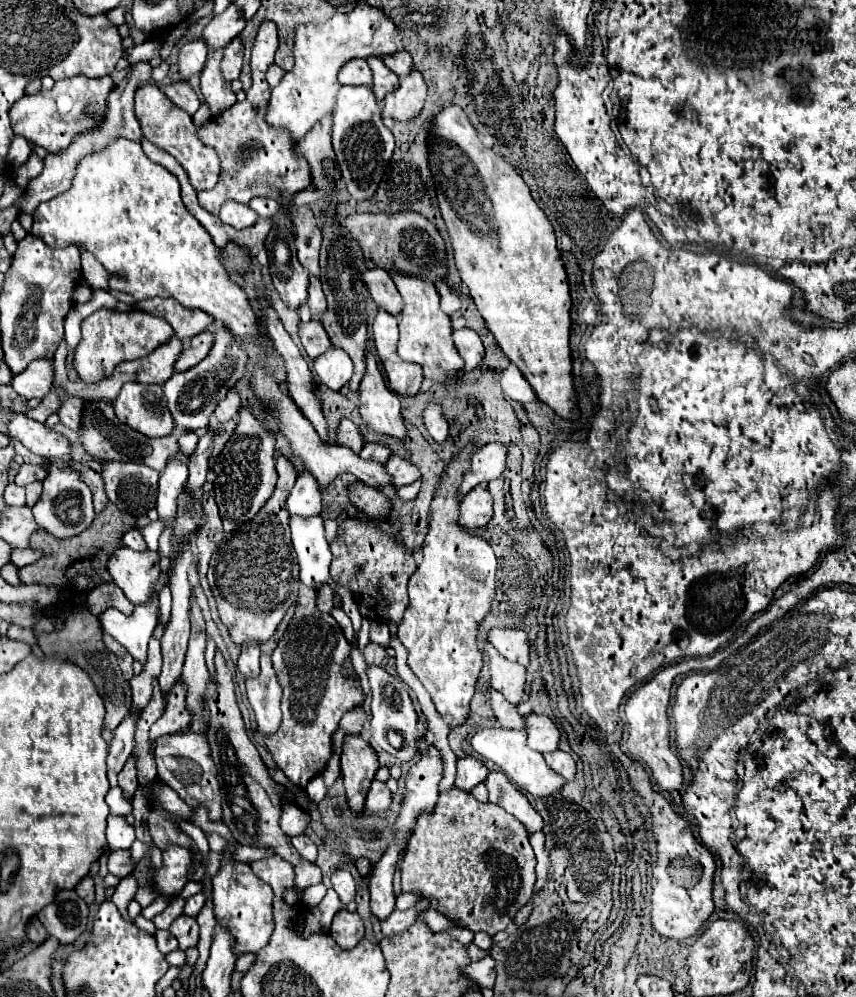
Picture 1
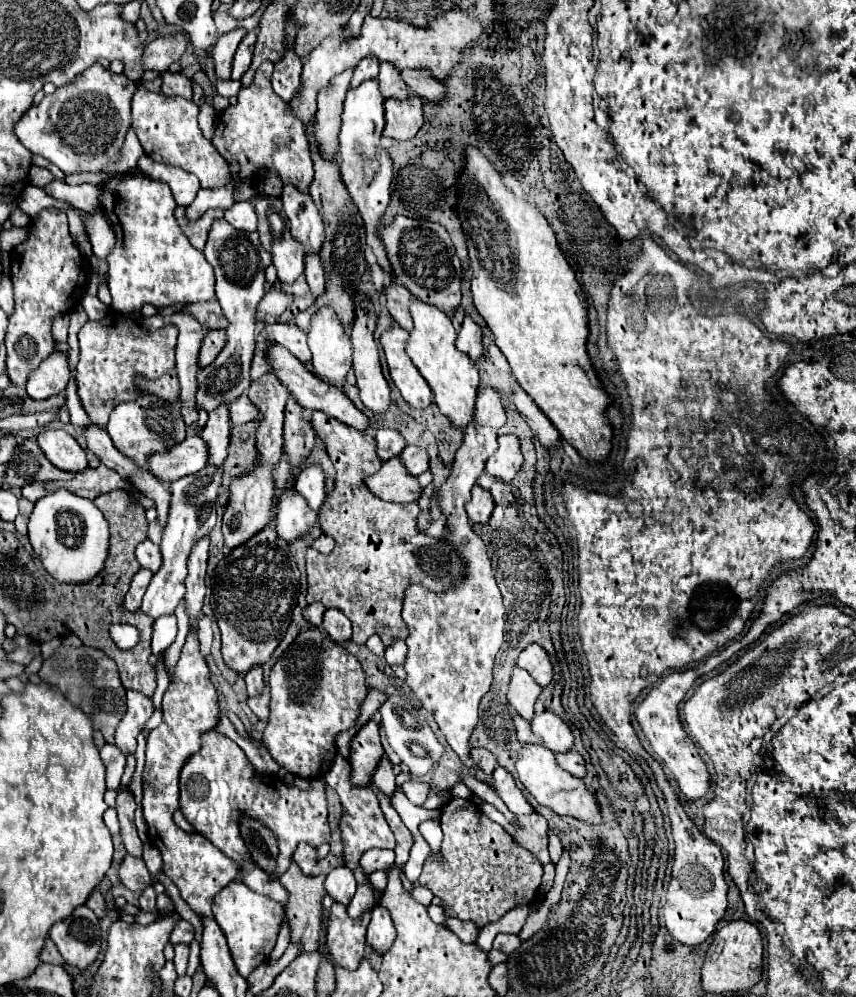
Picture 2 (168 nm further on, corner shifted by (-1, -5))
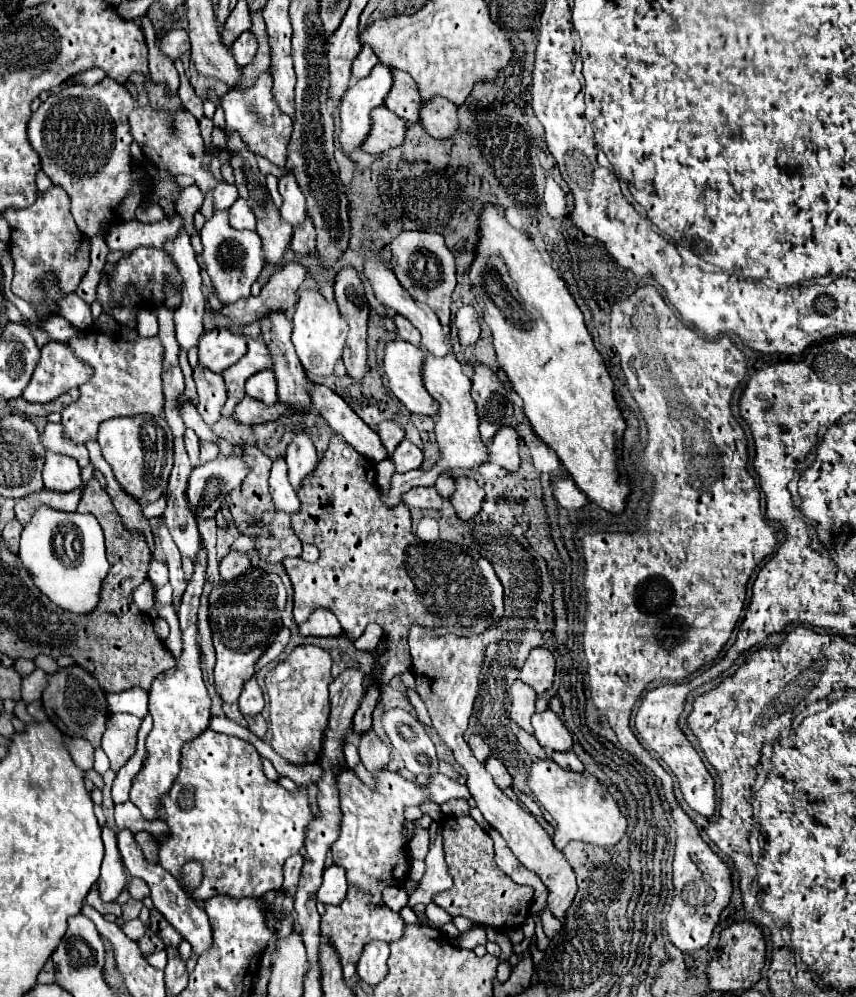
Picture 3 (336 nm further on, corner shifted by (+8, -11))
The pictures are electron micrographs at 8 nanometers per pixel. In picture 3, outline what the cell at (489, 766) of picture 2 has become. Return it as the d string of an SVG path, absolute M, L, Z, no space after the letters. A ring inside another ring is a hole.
M475 735L475 737L471 737L469 739L469 747L471 747L471 751L473 751L473 755L477 757L477 761L487 761L487 757L489 757L489 747L487 747L487 743L479 737L479 735Z

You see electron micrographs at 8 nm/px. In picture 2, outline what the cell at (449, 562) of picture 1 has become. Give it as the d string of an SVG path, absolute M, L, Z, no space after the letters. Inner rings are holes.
M486 387L476 399L476 425L466 427L462 447L456 453L452 473L440 487L440 509L448 519L452 535L446 539L458 555L466 559L466 577L448 593L432 593L426 587L412 585L406 589L402 617L410 629L406 639L408 657L404 669L408 673L406 685L420 699L422 707L434 715L448 745L456 751L460 761L474 773L474 777L494 789L492 775L486 775L470 757L470 735L478 721L478 703L488 693L492 683L494 657L504 637L504 605L502 595L490 567L486 545L472 531L466 517L464 503L470 499L470 489L476 477L484 471L486 459L498 449L498 431L506 423L506 411L498 389Z

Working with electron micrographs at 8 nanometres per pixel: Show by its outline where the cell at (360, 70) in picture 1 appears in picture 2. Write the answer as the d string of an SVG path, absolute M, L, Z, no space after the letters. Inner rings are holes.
M364 57L354 69L352 87L358 87L366 79L374 79L378 75L378 67L380 67L380 61L376 57Z

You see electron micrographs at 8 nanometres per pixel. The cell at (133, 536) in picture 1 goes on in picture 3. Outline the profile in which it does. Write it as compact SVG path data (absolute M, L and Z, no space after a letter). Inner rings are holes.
M151 559L147 579L149 579L155 587L165 585L165 581L167 581L167 569L165 569L165 563L161 563L161 561L157 561L157 559Z

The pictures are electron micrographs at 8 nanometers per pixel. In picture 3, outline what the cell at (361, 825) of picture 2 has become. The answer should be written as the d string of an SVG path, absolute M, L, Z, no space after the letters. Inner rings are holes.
M343 771L337 777L339 805L341 805L341 831L337 841L331 845L335 865L345 867L349 891L341 905L327 905L321 917L321 935L331 941L339 955L345 981L349 981L357 971L357 961L361 957L363 945L373 939L395 941L403 935L403 919L399 913L385 907L381 901L381 891L387 885L403 887L409 873L409 859L405 853L405 839L401 837L403 811L409 805L421 805L425 801L445 803L453 797L469 799L467 785L461 785L441 773L431 775L431 783L415 785L401 777L399 773L381 771L377 773L379 789L371 791L365 787L353 771Z

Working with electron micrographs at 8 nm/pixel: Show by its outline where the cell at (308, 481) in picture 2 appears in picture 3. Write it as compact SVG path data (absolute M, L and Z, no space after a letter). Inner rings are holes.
M305 433L297 435L289 443L285 461L287 461L287 467L289 467L289 483L293 485L295 491L299 491L305 477L309 477L313 473L313 469L317 467L317 463L319 463L315 447L313 447L311 439Z

